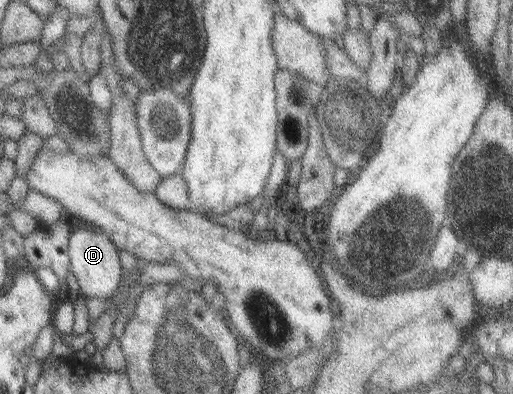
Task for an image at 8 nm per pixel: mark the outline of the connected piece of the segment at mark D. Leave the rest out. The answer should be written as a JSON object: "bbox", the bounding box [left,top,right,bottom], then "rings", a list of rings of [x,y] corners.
{"bbox":[68,223,122,302],"rings":[[[73,223],[68,237],[68,262],[68,270],[75,276],[79,296],[83,299],[97,298],[107,302],[115,294],[122,275],[118,249],[103,232]]]}

